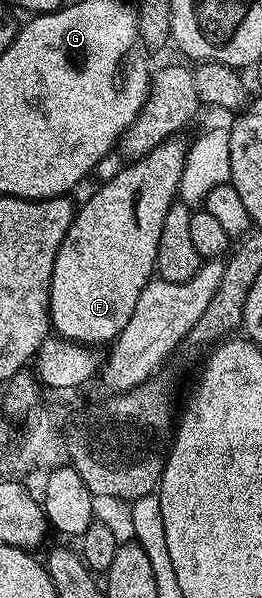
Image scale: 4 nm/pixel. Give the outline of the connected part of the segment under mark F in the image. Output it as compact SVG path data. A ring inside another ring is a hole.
M172 136L145 155L145 157L124 165L112 179L102 183L99 191L84 206L78 207L77 213L59 251L51 273L51 325L58 337L69 342L86 344L99 348L102 342L111 344L115 337L129 324L133 308L137 308L137 296L152 281L156 273L157 244L161 240L161 228L171 203L179 193L181 172L189 149L182 137Z

